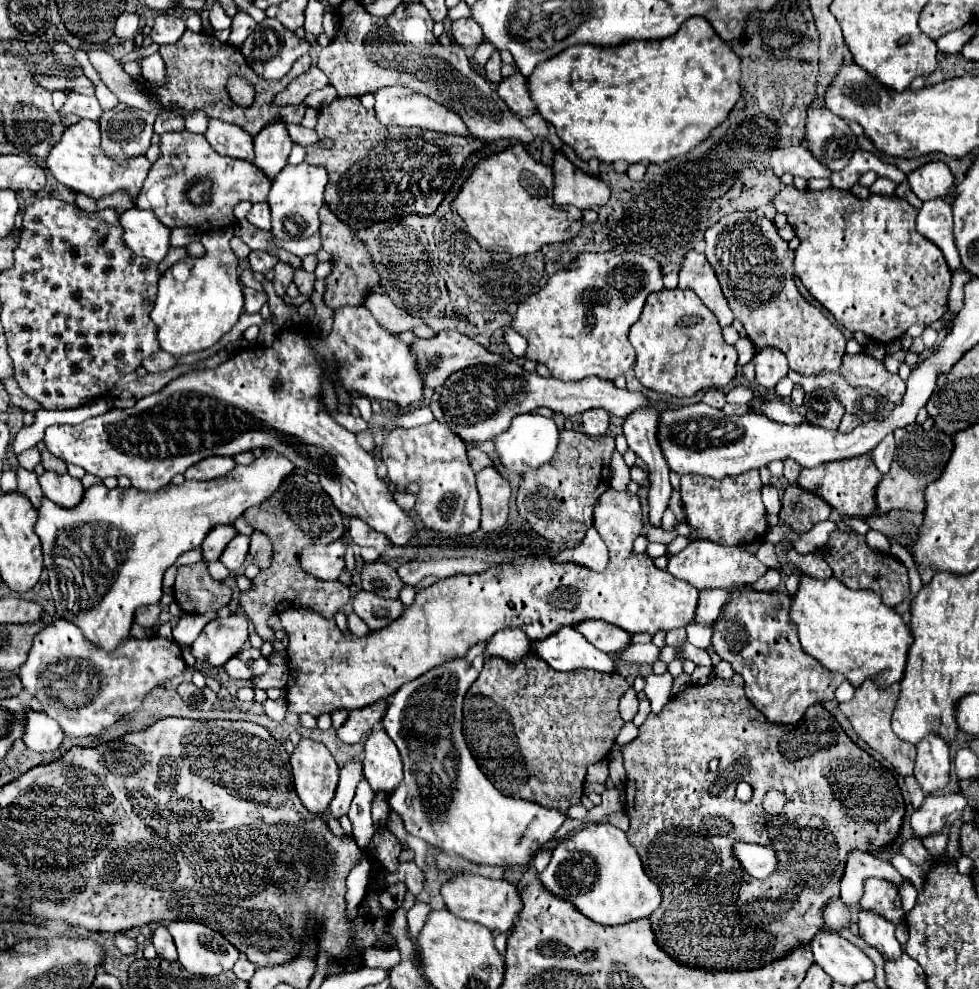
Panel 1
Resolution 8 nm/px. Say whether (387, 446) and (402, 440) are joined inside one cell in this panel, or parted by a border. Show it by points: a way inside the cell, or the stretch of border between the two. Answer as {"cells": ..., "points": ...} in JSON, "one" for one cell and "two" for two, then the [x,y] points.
{"cells":"one","points":[[394,442]]}

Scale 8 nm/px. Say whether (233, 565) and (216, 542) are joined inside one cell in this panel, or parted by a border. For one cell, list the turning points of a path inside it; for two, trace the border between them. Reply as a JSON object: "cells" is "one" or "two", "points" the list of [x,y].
{"cells":"two","points":[[219,560],[220,556],[222,555],[222,552],[224,552],[224,550],[226,549],[226,546],[239,533]]}

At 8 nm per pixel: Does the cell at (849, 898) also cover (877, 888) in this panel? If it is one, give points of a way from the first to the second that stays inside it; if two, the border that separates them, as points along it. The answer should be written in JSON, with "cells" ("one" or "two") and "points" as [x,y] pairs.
{"cells":"two","points":[[858,908],[863,896],[865,883],[869,879],[873,877],[883,878],[893,882],[897,887]]}

